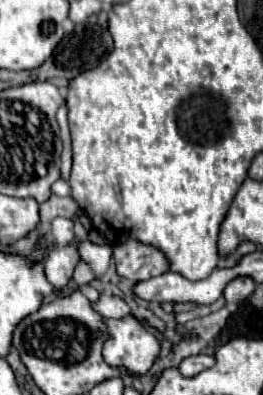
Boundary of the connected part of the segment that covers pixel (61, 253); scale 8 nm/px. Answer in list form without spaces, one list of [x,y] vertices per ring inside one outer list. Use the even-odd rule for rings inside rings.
[[[75,222],[75,243],[66,246],[53,246],[47,260],[45,260],[44,271],[47,280],[55,289],[61,289],[68,284],[72,278],[74,268],[80,261],[79,244],[88,238],[88,232],[79,222]]]

